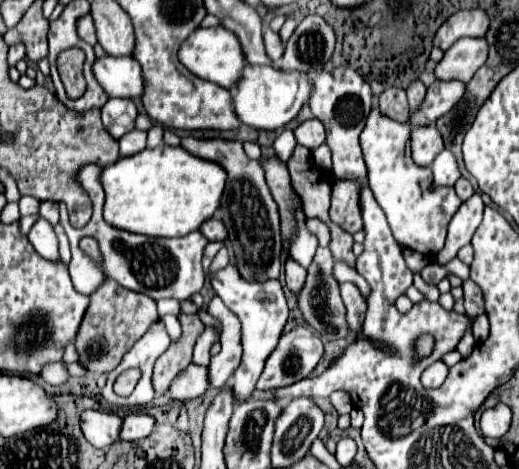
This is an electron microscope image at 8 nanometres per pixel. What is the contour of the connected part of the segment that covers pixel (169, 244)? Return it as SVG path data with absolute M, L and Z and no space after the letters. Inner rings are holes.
M84 164L76 174L76 180L78 180L80 188L90 196L92 206L94 206L94 214L84 228L78 230L68 222L66 204L60 202L60 224L64 226L64 230L70 238L70 248L72 248L72 260L70 260L68 268L70 268L74 288L80 294L88 296L88 294L96 292L106 278L110 278L110 280L116 280L120 286L130 288L134 292L142 292L142 294L146 294L154 300L160 300L160 298L188 300L192 294L200 292L202 286L204 286L202 250L208 244L204 240L204 236L200 236L200 232L190 232L188 236L182 236L182 238L152 238L152 236L142 236L142 234L132 234L132 232L112 228L102 218L104 190L102 190L100 180L98 180L100 172L102 172L100 166ZM84 236L92 236L98 242L102 262L92 260L88 254L84 254L80 250L78 244Z

